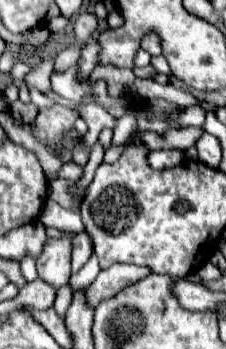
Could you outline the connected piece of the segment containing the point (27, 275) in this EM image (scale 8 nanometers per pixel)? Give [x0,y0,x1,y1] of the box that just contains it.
[20,255,38,280]

